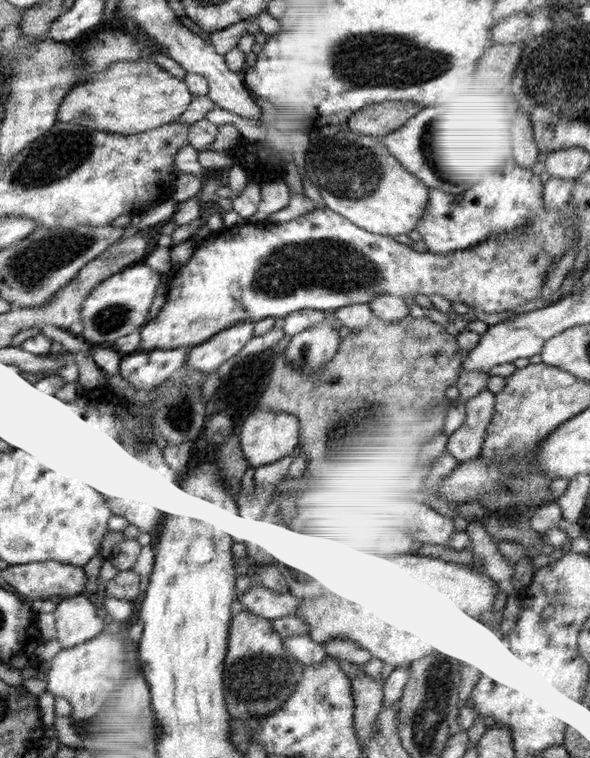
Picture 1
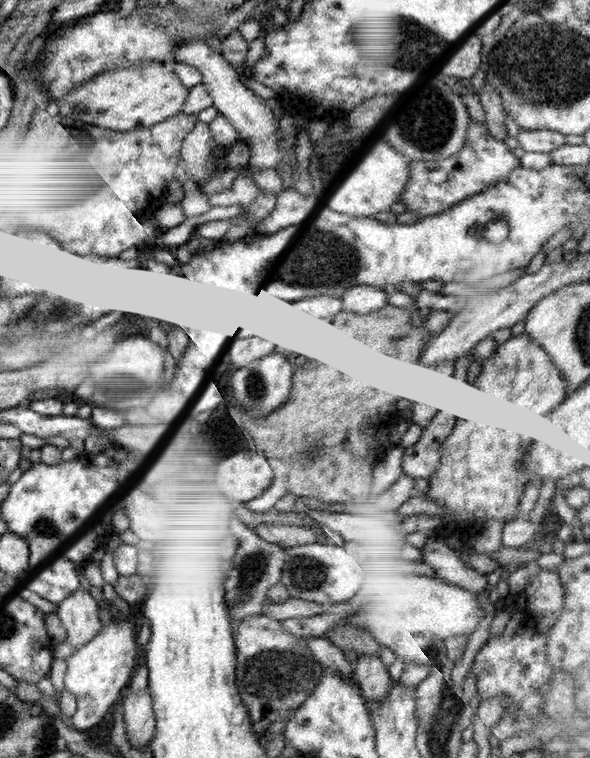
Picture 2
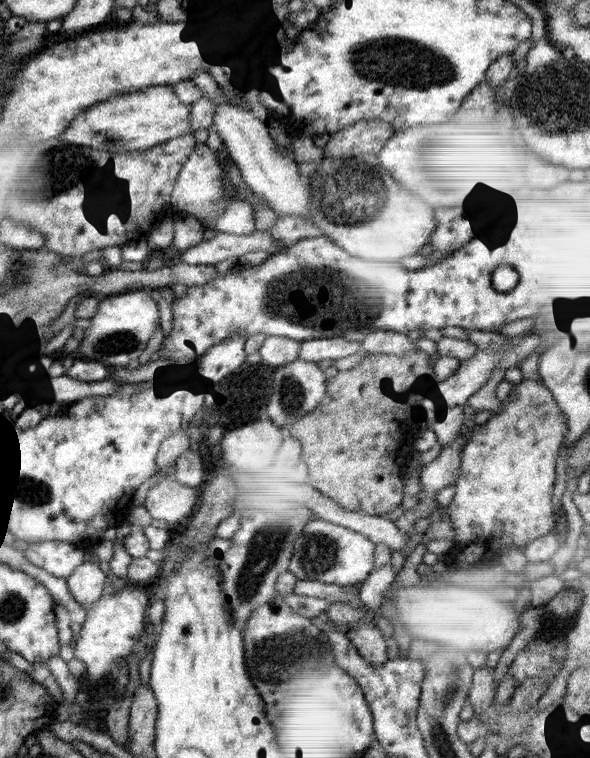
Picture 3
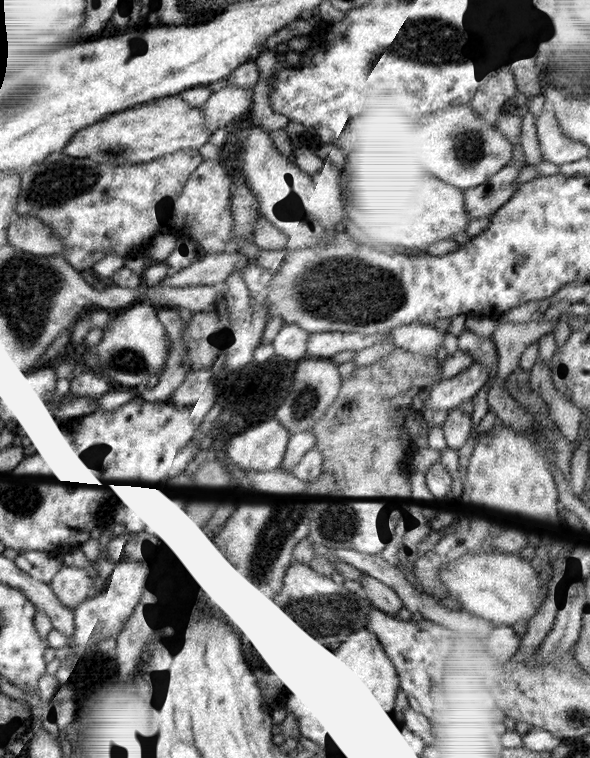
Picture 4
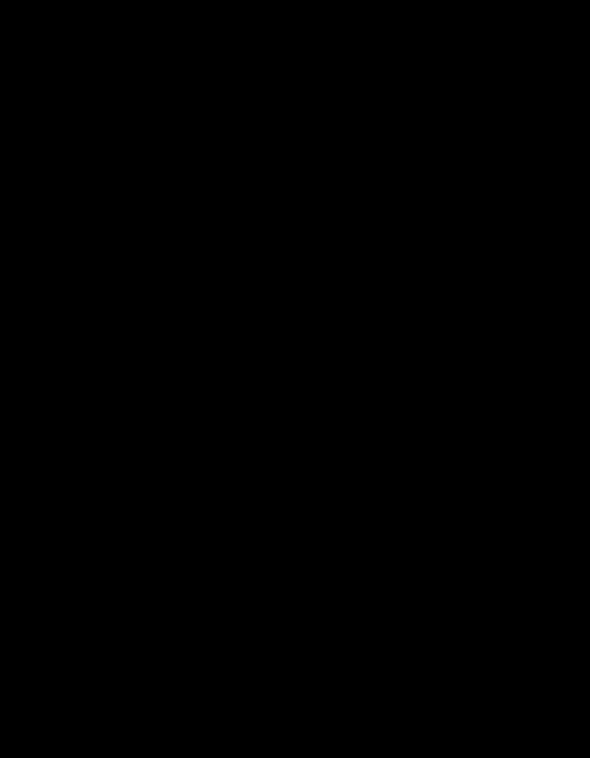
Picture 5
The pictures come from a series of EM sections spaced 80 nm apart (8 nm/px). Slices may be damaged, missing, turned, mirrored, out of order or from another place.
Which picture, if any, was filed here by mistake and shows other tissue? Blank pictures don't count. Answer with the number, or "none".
none

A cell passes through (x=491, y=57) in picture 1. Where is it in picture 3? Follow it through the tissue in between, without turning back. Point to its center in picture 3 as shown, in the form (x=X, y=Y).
(x=480, y=108)

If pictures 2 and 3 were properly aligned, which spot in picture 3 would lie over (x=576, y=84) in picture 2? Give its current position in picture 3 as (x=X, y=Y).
(x=589, y=116)

